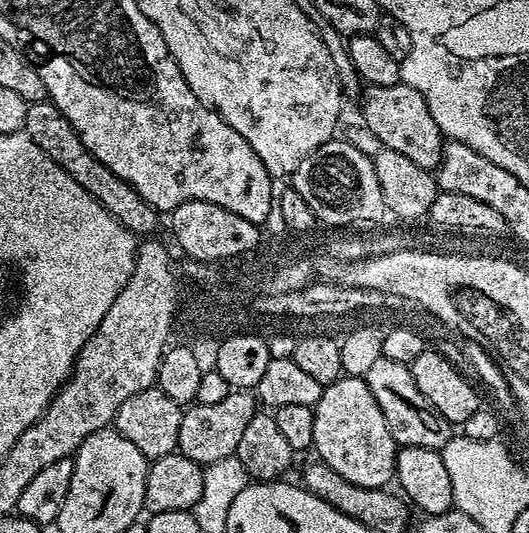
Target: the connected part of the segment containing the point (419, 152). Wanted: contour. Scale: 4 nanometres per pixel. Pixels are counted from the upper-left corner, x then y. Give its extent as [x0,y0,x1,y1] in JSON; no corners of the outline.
[361,84,444,169]

